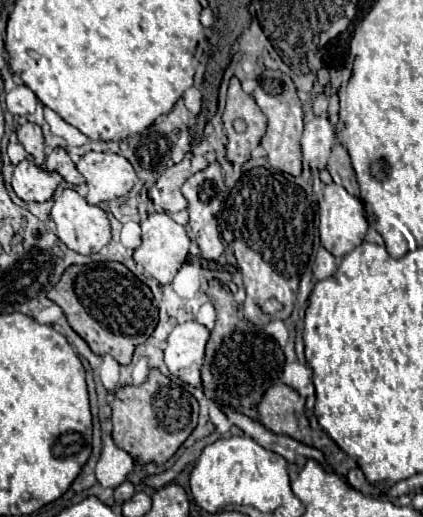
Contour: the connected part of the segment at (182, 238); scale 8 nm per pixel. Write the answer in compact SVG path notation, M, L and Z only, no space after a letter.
M153 214L141 222L141 228L143 228L143 242L135 250L133 260L137 264L141 264L145 268L145 272L149 276L153 276L157 282L169 284L189 254L189 236L185 232L185 226L177 224L167 214Z

